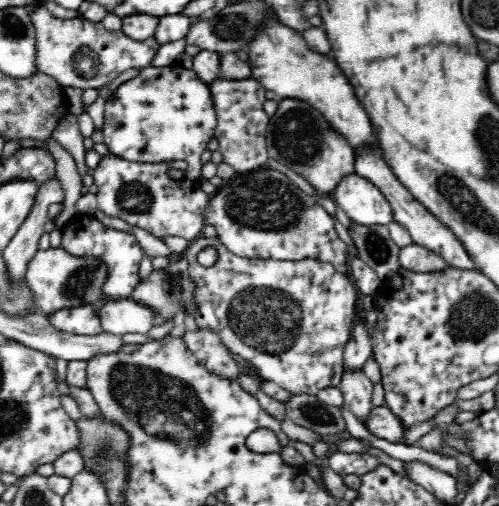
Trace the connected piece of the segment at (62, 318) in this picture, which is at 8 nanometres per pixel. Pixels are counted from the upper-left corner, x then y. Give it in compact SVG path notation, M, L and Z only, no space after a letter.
M96 304L65 308L48 317L55 330L72 335L100 335L104 333Z

